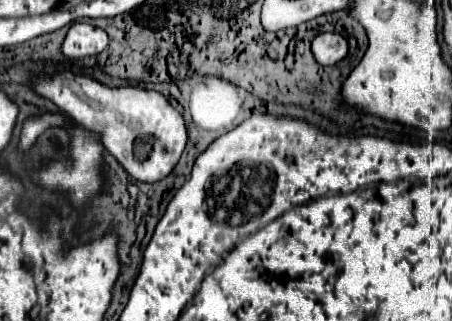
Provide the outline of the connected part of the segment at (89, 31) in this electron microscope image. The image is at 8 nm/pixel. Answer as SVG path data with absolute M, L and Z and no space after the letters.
M74 23L66 35L62 45L62 53L66 57L86 57L98 55L108 47L108 33L104 29L92 27L88 23Z

